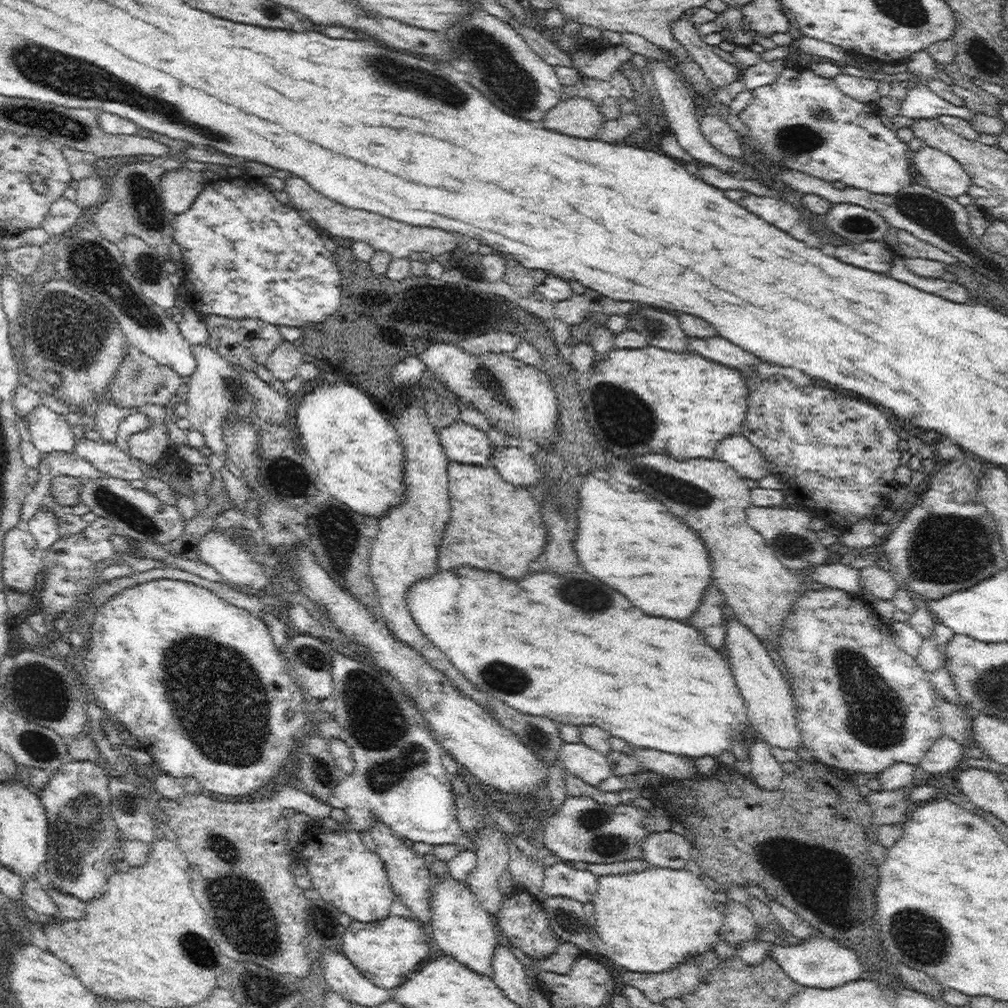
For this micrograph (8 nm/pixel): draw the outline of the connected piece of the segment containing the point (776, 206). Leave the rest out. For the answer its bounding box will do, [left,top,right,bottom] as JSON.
[740,194,800,232]

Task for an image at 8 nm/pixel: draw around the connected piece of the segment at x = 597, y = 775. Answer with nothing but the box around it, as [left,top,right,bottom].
[558,741,612,786]

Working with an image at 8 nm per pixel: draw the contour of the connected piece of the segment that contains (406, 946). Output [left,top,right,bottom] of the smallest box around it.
[342,915,428,992]

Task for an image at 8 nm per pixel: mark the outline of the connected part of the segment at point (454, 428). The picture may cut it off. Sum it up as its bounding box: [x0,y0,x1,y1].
[437,418,492,466]

